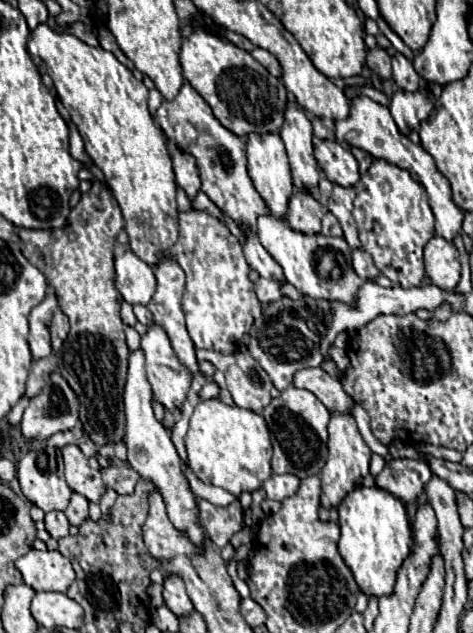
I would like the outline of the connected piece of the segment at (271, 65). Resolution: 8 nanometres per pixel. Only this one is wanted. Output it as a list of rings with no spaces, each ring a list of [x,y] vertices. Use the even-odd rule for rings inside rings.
[[[253,49],[251,51],[251,57],[253,59],[257,59],[271,75],[275,75],[275,77],[279,77],[281,75],[281,65],[279,65],[279,61],[269,53],[269,51],[265,51],[265,49]]]

